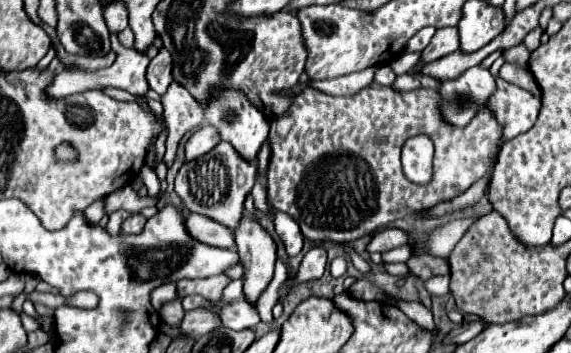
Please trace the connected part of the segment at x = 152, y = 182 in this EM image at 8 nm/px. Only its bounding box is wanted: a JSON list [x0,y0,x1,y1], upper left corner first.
[138,164,160,197]

